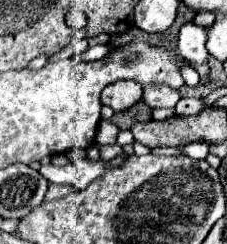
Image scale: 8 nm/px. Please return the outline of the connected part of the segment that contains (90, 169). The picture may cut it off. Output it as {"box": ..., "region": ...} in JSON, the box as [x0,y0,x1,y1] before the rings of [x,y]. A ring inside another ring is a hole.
{"box":[41,154,125,190],"region":[[[125,154],[115,158],[115,160],[109,160],[109,162],[103,162],[103,160],[83,160],[83,162],[69,162],[67,166],[53,166],[53,164],[47,164],[47,166],[41,166],[41,174],[53,182],[53,184],[73,184],[77,190],[85,190],[85,186],[91,182],[93,176],[101,176],[105,174],[105,170],[109,166],[117,166],[125,160]]]}

